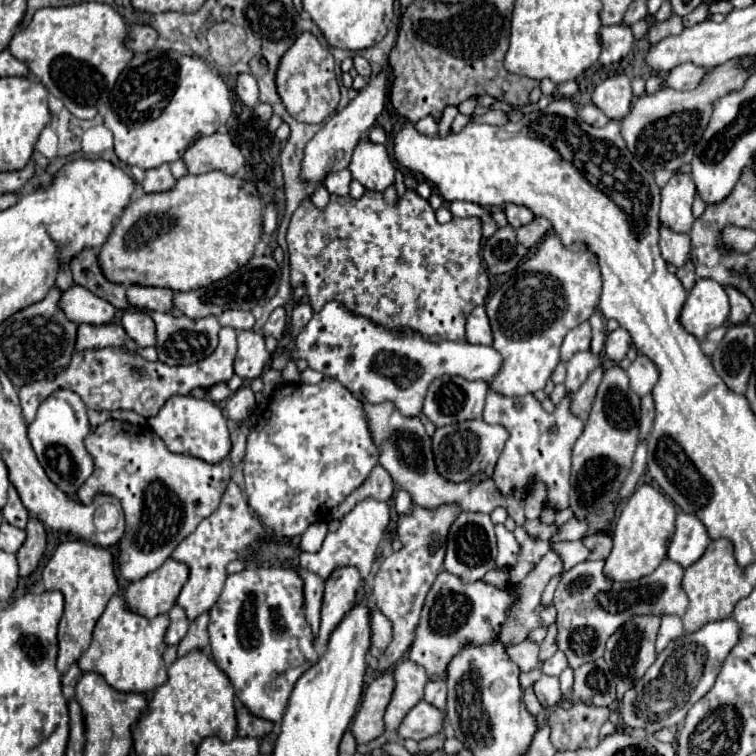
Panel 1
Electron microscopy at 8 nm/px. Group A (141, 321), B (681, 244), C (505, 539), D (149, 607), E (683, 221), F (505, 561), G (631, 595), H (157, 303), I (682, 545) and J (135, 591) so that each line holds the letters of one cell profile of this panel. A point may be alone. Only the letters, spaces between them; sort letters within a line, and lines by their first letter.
A
B
C F
D J
E
G
H
I

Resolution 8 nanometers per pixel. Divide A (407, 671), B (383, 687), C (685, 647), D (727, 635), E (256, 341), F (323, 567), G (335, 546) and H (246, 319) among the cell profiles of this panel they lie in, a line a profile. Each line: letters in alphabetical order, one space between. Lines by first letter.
A
B
C D
E
F G
H

